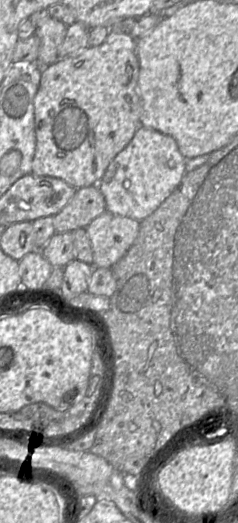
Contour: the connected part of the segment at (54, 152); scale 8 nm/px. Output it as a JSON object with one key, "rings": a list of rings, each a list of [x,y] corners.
{"rings":[[[109,29],[105,41],[99,46],[88,46],[65,58],[59,58],[48,67],[42,67],[42,74],[38,91],[34,97],[34,127],[36,135],[36,149],[32,162],[32,173],[37,176],[50,176],[63,180],[75,189],[96,186],[103,177],[110,162],[132,140],[135,132],[141,126],[142,102],[138,88],[139,61],[136,49],[136,39],[129,34]]]}

